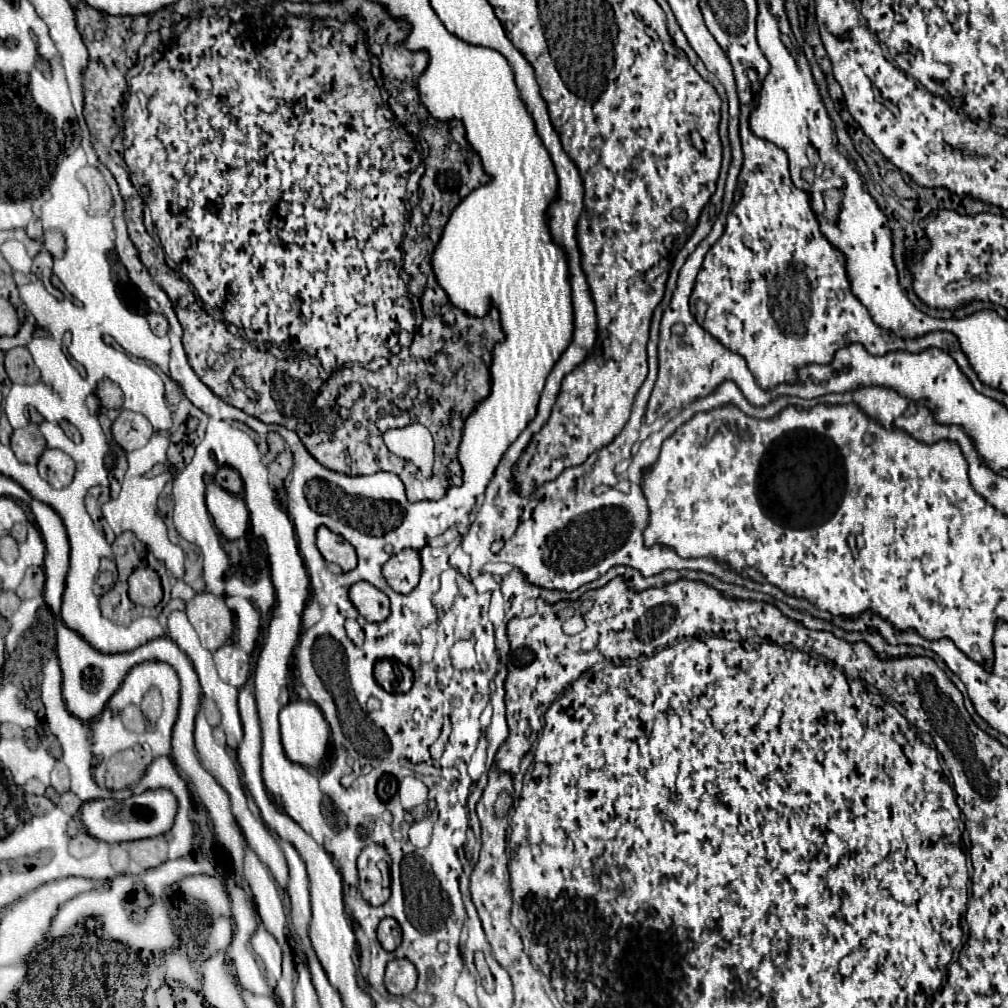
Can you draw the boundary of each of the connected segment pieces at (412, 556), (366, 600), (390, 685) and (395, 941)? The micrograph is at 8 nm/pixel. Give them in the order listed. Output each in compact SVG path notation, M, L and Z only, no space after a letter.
M405 548L403 552L393 554L383 566L383 576L395 592L409 594L415 584L419 584L421 576L419 552L415 552L413 548Z
M357 582L355 586L351 586L349 598L351 602L355 600L355 608L369 622L383 622L389 616L387 594L369 582Z
M379 660L375 664L375 680L387 692L407 692L413 684L413 670L397 660Z
M385 918L377 928L377 938L387 952L393 952L401 944L401 926L395 918Z

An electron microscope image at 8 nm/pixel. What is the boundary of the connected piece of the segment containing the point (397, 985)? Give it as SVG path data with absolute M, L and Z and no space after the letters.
M405 958L391 960L385 970L385 986L395 996L413 992L417 986L417 968Z

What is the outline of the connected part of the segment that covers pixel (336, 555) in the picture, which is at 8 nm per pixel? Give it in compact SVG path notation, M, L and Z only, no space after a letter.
M321 526L317 530L317 548L321 552L321 556L327 562L335 562L341 566L343 572L349 572L357 566L357 554L355 548L339 534L331 532L329 528Z

